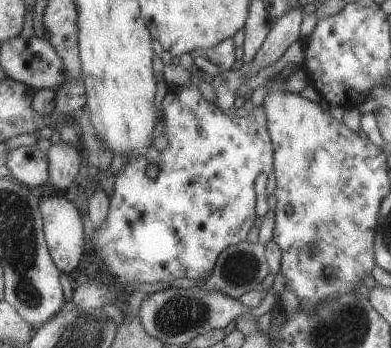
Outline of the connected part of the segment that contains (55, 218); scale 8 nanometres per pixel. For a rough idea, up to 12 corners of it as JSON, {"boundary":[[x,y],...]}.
{"boundary":[[64,196],[41,197],[43,235],[60,272],[82,258],[82,218]]}

